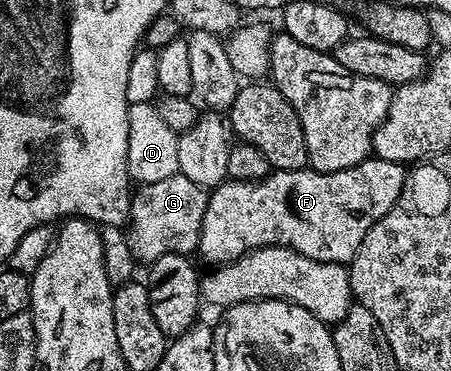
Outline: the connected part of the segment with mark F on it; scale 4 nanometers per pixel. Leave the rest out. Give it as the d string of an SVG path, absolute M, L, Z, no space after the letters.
M381 157L358 163L346 171L320 173L317 169L281 169L273 171L261 181L233 181L217 185L208 193L206 215L202 219L200 247L198 257L209 261L209 266L226 265L239 257L252 252L253 249L264 249L268 245L284 245L287 249L298 251L315 261L338 263L347 266L354 259L366 231L394 207L398 195L404 186L406 169L393 161L384 161Z

